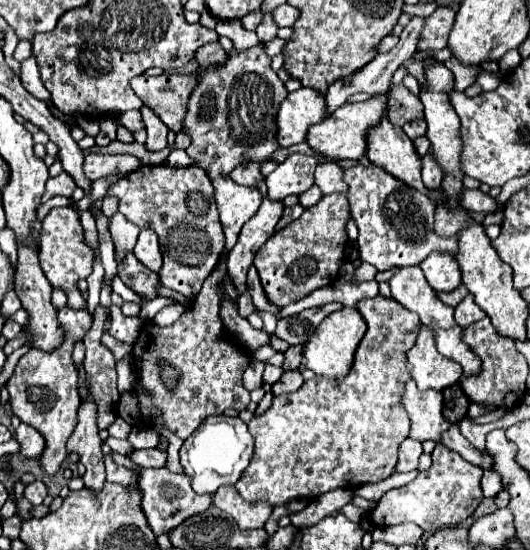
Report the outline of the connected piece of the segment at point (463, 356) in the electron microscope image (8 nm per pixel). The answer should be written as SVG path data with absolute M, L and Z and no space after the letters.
M405 267L405 269L399 269L393 279L389 281L391 285L391 297L397 299L397 303L401 303L405 309L409 311L415 311L421 319L421 323L425 323L427 327L433 329L435 333L435 341L437 341L437 349L441 355L457 361L461 367L463 367L463 375L475 375L481 367L477 355L473 355L473 351L469 351L469 347L465 347L465 343L461 343L461 327L455 323L453 319L453 307L441 303L435 295L435 291L429 287L421 267Z

